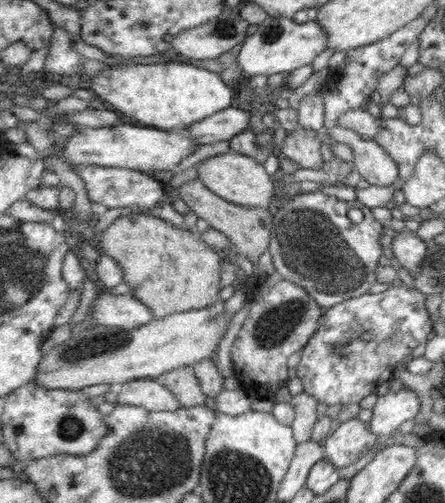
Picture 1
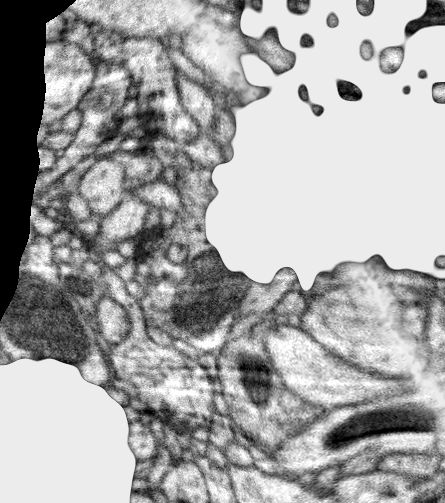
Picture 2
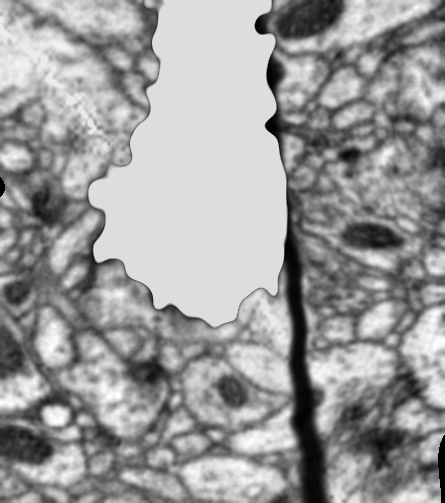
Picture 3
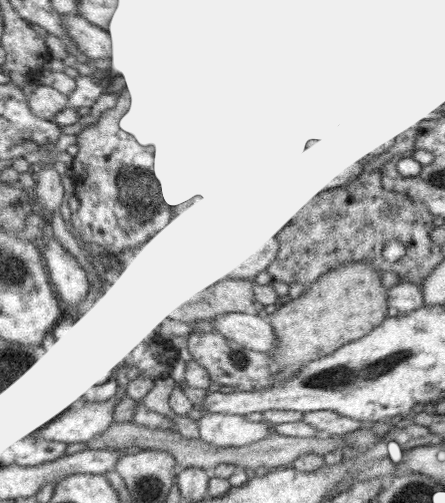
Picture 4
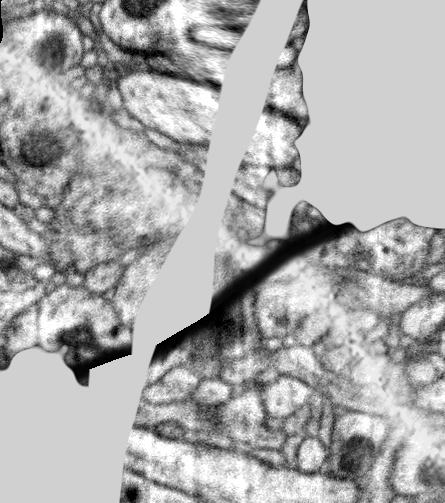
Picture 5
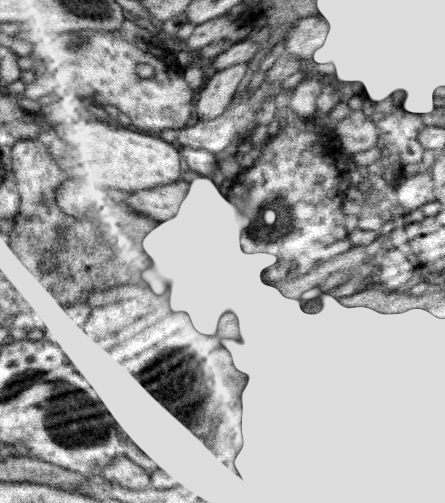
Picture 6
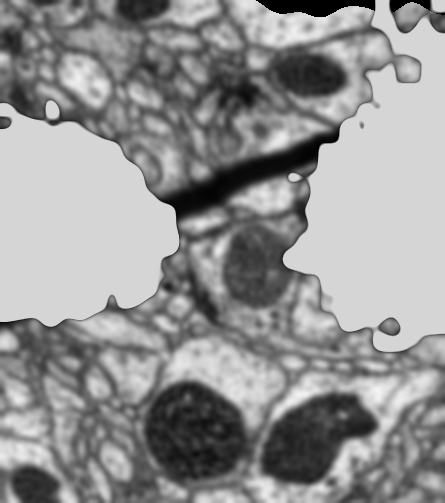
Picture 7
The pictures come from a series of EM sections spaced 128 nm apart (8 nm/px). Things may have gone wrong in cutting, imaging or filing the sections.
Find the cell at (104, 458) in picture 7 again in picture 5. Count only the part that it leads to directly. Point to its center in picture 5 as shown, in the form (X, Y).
(285, 394)

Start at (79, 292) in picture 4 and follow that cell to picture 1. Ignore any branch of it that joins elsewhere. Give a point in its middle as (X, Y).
(407, 249)

